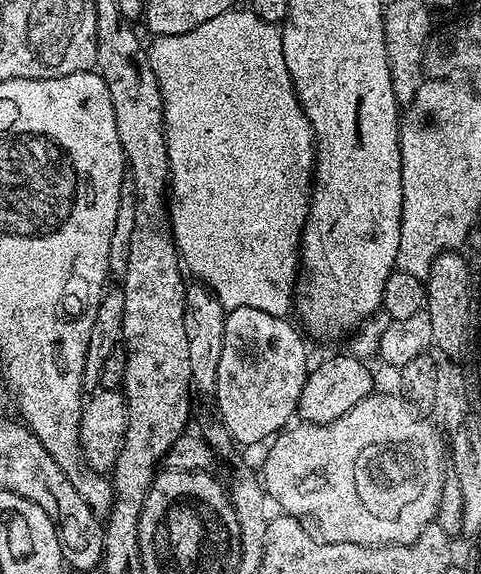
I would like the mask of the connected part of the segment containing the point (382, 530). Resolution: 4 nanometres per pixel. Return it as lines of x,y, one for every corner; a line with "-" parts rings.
378,392
357,402
349,414
341,414
341,418
332,424
296,423
279,438
284,440
276,439
270,445
267,457
262,461
261,483
268,497
274,503
276,500
286,515
308,516
319,527
318,535
324,541
369,540
378,546
411,545
439,515
445,479
445,436
443,440
439,428
427,416
418,416
423,414
402,395

